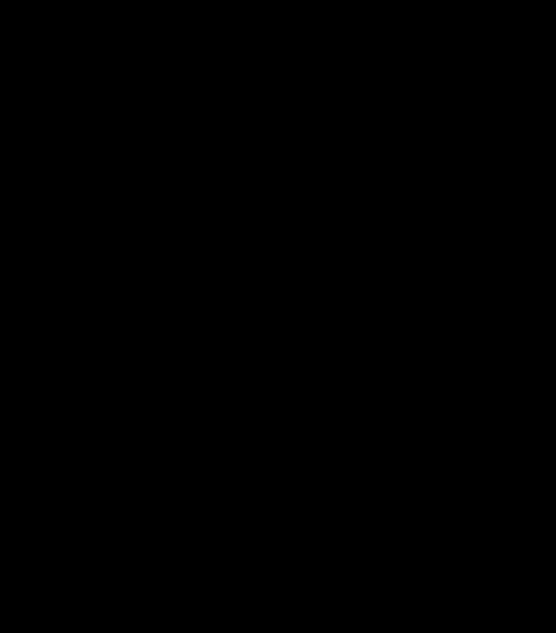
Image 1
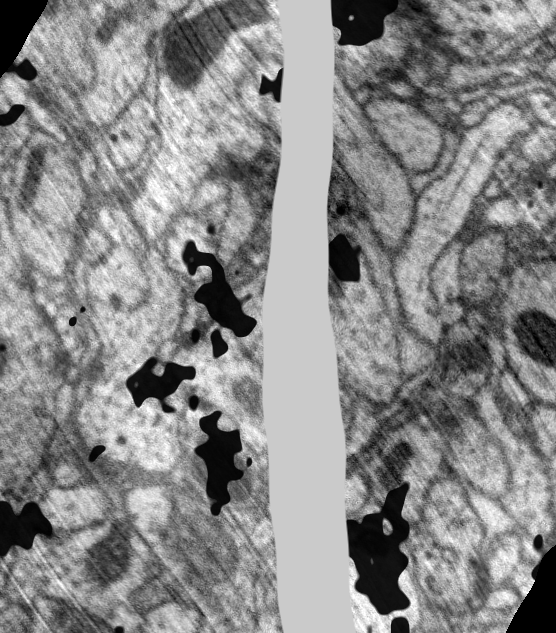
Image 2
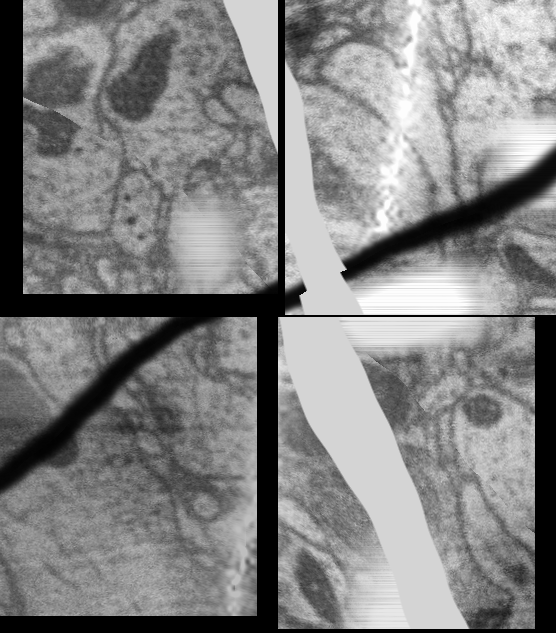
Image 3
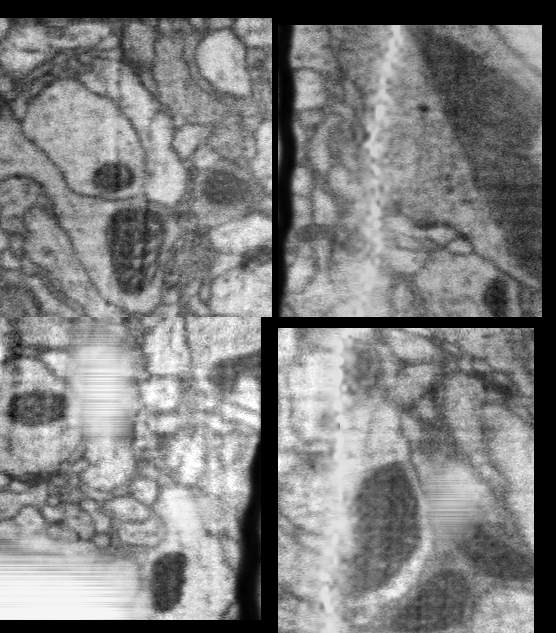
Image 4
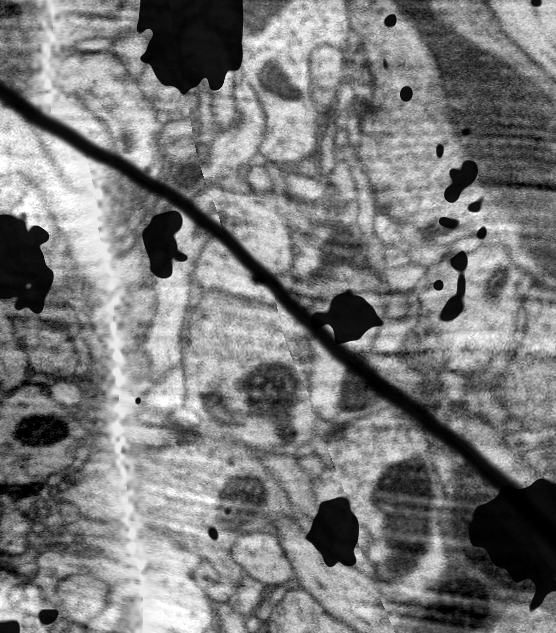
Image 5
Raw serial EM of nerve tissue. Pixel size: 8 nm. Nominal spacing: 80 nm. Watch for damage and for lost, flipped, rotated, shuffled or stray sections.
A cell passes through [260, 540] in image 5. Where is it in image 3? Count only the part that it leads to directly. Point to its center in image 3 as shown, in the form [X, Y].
[370, 73]

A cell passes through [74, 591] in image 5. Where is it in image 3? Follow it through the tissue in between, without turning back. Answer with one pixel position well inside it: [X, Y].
[453, 30]

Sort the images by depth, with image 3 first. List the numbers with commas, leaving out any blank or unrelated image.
3, 2, 4, 5

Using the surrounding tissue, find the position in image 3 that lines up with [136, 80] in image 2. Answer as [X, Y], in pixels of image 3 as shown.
[116, 168]

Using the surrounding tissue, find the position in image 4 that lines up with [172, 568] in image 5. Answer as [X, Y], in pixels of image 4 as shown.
[197, 555]

